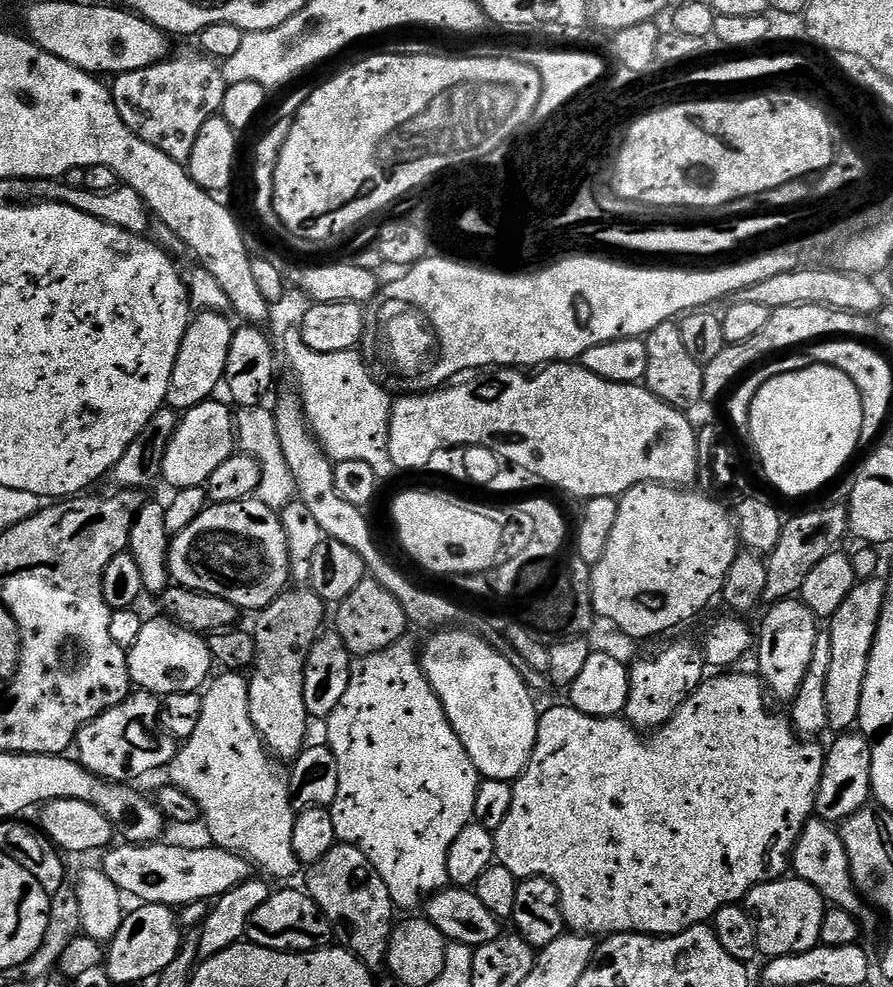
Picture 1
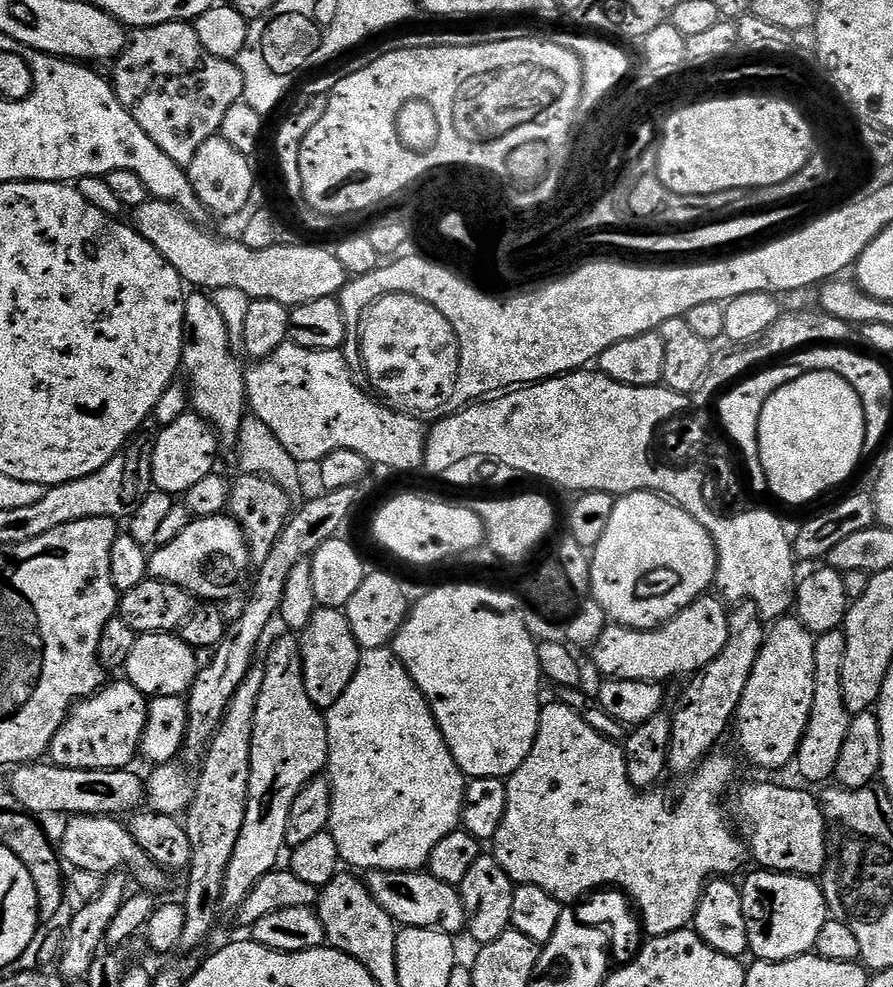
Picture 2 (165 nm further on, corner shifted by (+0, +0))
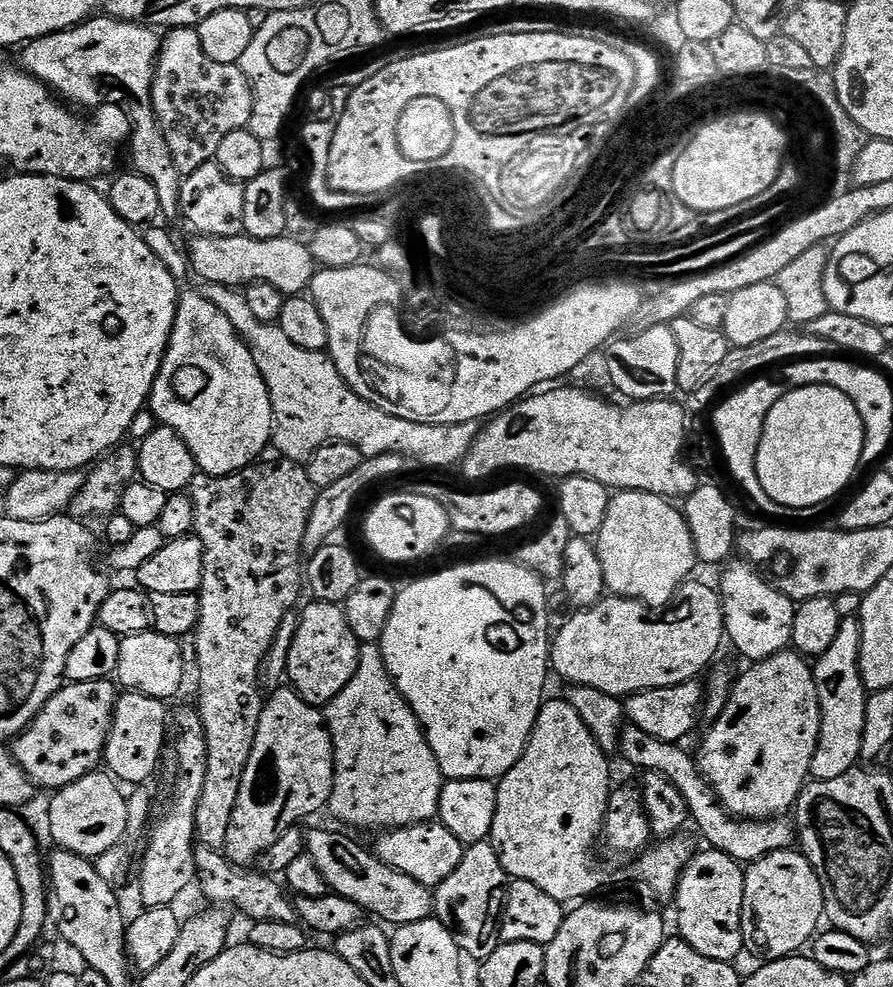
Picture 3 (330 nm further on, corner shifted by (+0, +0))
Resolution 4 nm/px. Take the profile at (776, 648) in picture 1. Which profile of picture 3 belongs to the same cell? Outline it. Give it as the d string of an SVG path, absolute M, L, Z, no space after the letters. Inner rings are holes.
M785 650L774 654L765 660L757 660L744 673L739 673L738 679L732 685L732 693L717 720L711 721L708 733L700 744L700 756L698 752L698 767L700 775L707 780L708 785L714 790L714 794L720 799L720 804L728 815L742 820L774 820L784 818L796 807L796 800L800 797L800 791L809 783L812 774L812 759L814 750L818 746L820 737L820 707L818 706L818 690L812 673L813 665L805 657L795 650Z

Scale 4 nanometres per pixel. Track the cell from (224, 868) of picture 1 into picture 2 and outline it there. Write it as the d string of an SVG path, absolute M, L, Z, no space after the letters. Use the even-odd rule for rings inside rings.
M73 816L66 826L65 836L58 843L58 851L73 869L81 872L99 872L107 874L128 869L131 875L141 884L141 889L152 894L160 894L164 888L165 869L143 852L128 833L127 827L119 819L111 816ZM69 860L69 861L68 861ZM136 875L136 876L135 876Z

